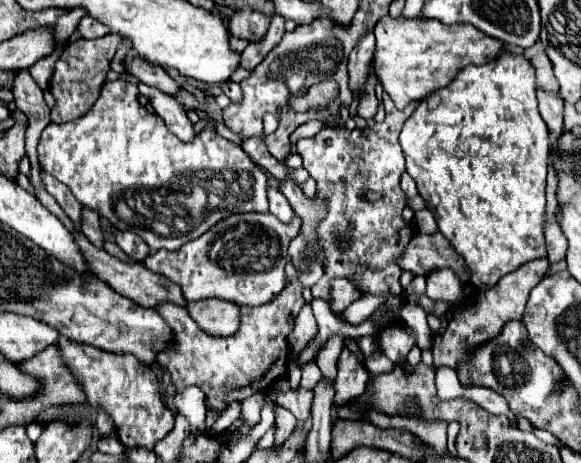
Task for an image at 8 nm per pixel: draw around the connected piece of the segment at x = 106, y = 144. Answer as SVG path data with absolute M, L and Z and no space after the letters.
M122 79L106 81L94 107L80 119L60 125L50 123L42 131L38 155L42 171L54 175L60 183L70 187L74 197L86 209L96 211L112 223L116 221L120 231L134 231L148 243L152 253L158 249L176 251L186 241L200 237L202 231L208 231L214 223L230 213L238 213L240 209L240 203L234 203L234 211L212 209L206 211L202 219L188 223L188 209L174 203L172 195L166 195L172 179L180 175L196 173L198 169L212 173L226 169L238 173L240 177L246 175L242 213L268 213L268 175L248 157L248 153L244 153L238 143L208 129L198 133L192 143L180 141L168 131L166 123L158 119L158 113L146 111L146 107L138 101L136 85Z

